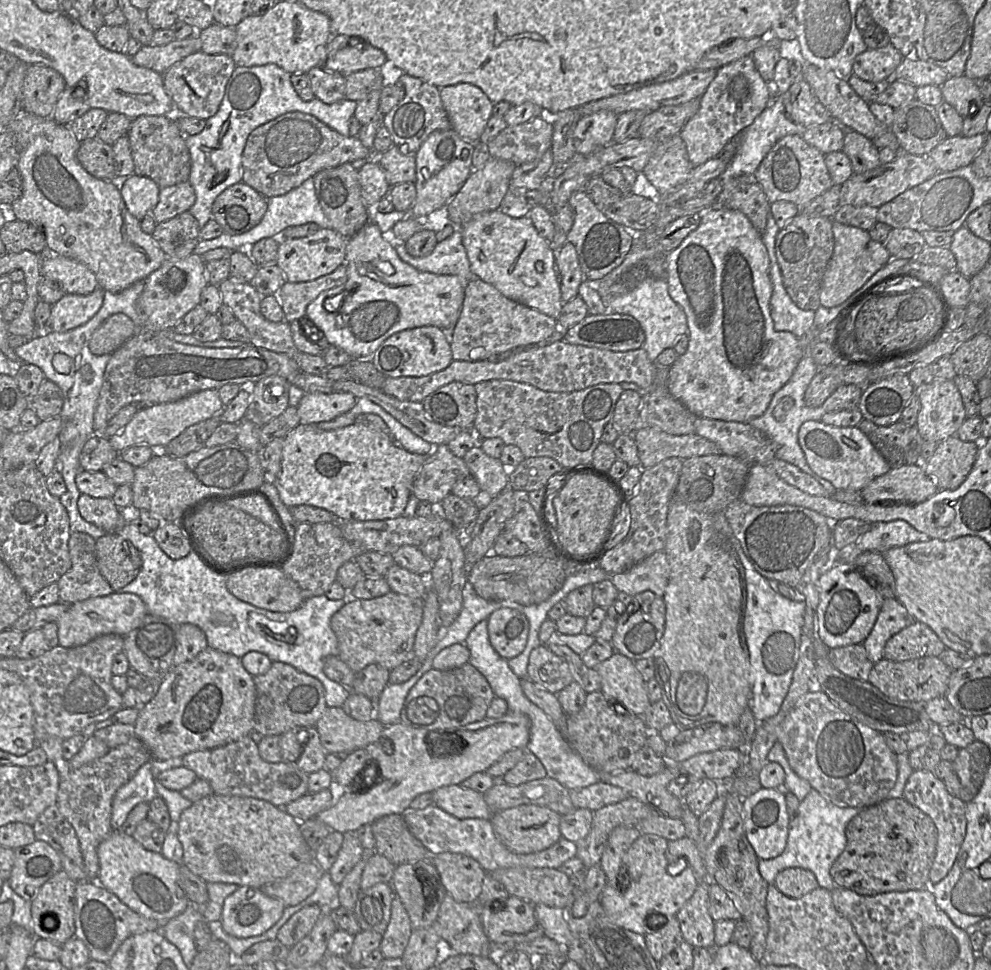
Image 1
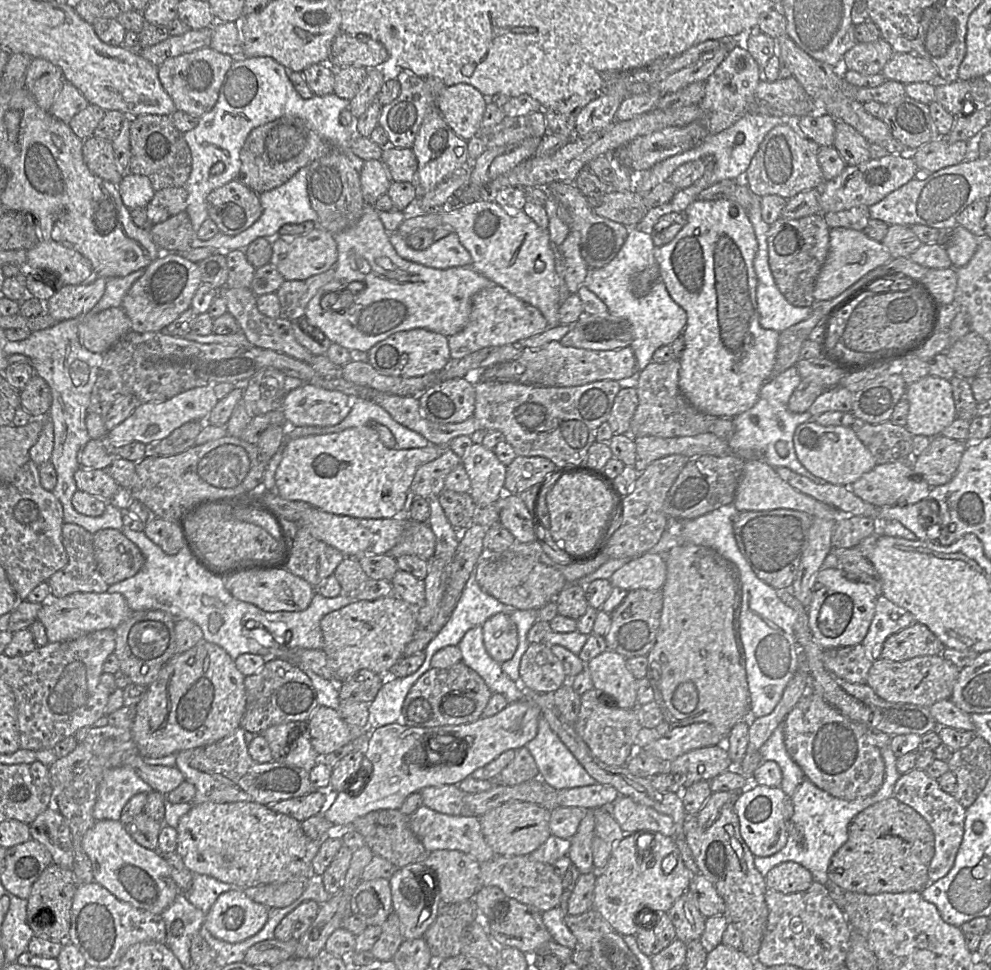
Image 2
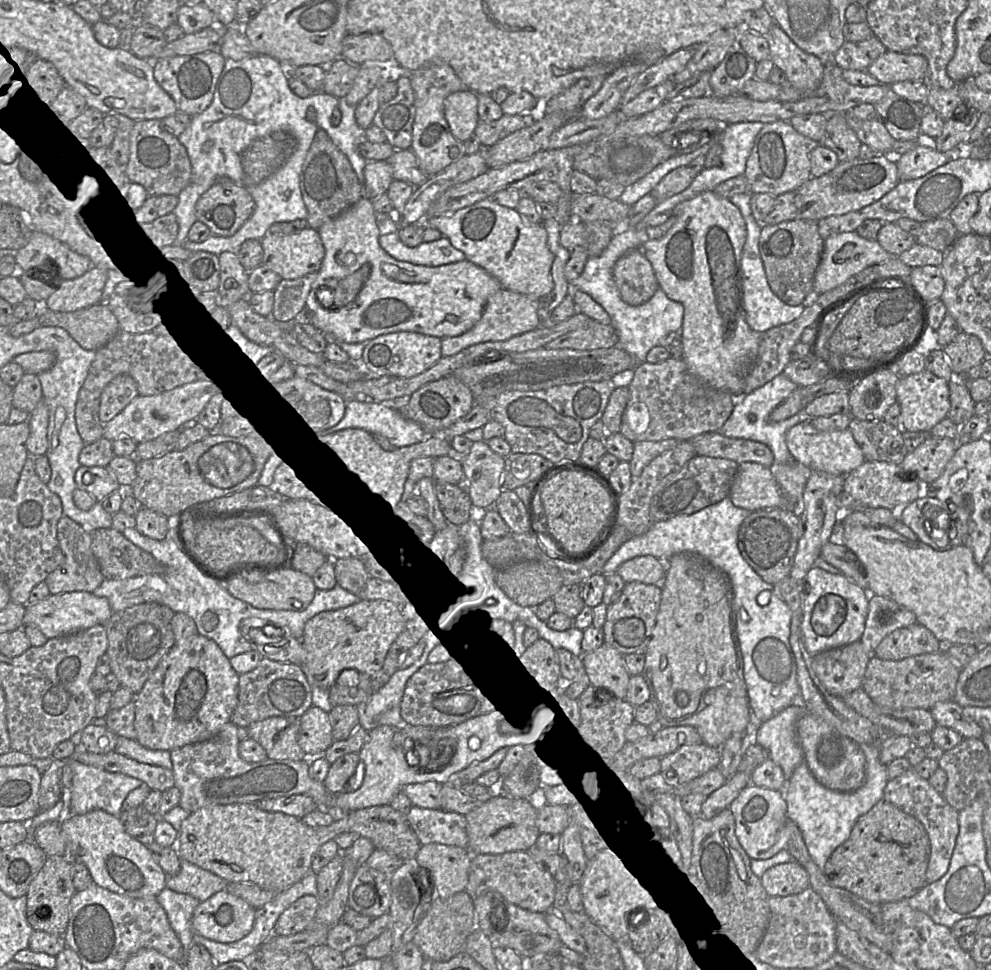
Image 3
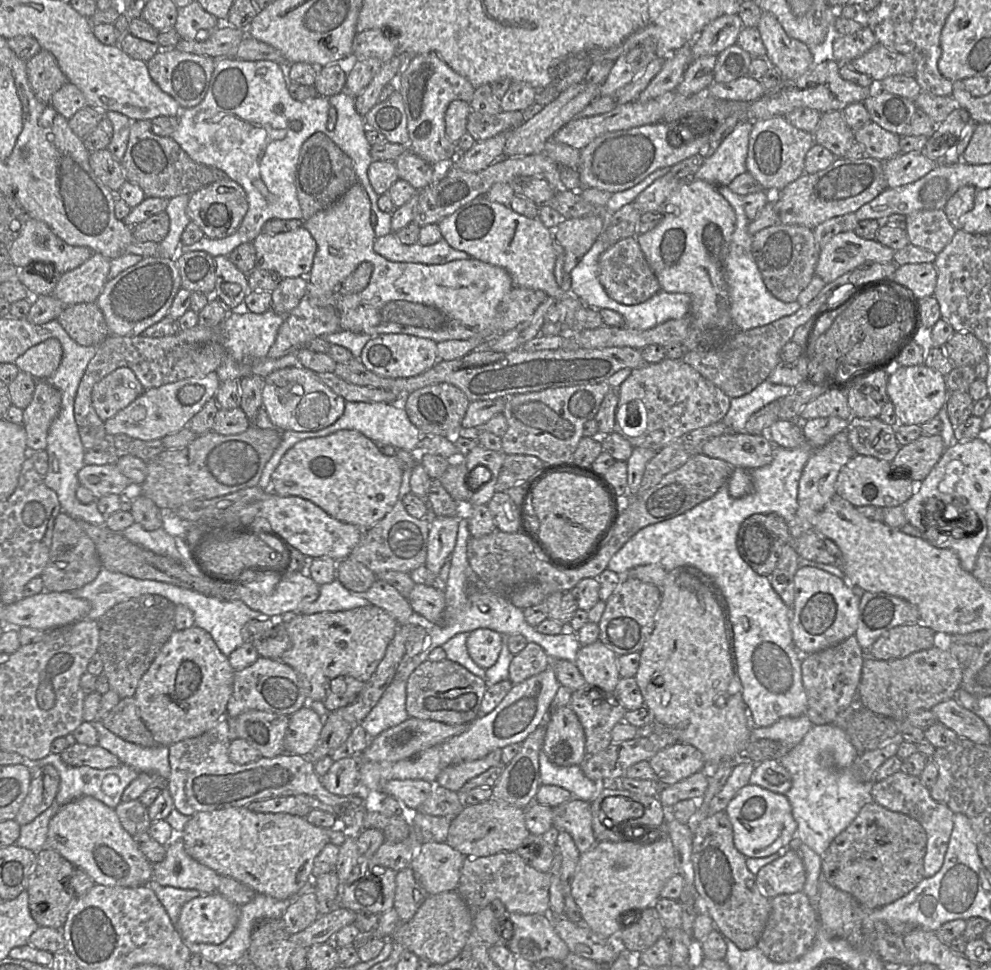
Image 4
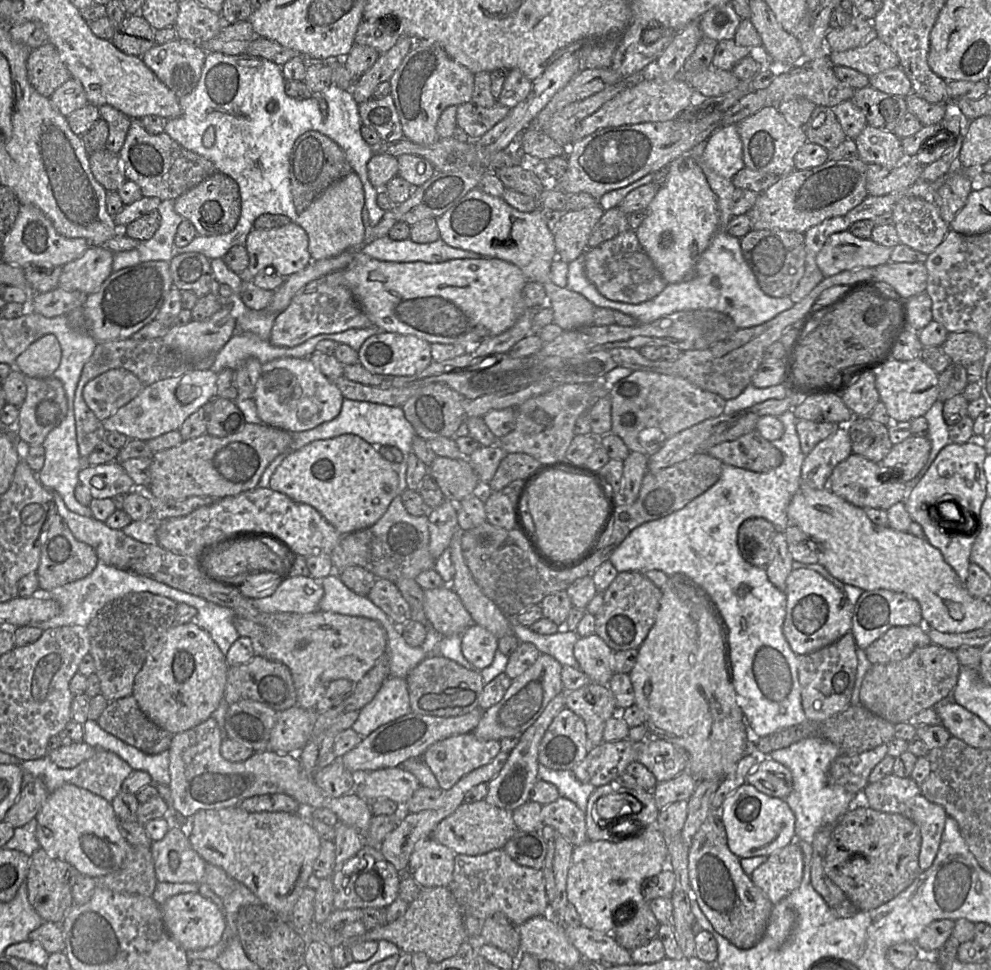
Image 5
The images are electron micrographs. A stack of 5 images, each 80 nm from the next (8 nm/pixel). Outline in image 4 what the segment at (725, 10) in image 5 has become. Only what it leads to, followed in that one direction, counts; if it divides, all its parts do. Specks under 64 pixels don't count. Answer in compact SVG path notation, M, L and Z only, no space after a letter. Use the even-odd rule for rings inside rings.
M724 14L709 24L696 36L691 45L691 58L717 56L727 47L736 44L743 27L738 14Z

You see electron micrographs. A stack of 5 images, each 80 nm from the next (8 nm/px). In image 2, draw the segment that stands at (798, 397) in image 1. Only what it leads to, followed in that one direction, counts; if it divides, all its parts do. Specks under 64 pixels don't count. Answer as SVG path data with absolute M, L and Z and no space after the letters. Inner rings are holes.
M795 365L786 369L776 377L771 377L761 388L758 401L746 412L735 416L733 420L734 433L728 440L734 454L744 461L762 461L774 469L786 467L821 485L827 483L807 470L798 460L794 447L794 432L796 428L807 421L814 421L814 416L808 411L794 413L788 409L788 401L802 378Z

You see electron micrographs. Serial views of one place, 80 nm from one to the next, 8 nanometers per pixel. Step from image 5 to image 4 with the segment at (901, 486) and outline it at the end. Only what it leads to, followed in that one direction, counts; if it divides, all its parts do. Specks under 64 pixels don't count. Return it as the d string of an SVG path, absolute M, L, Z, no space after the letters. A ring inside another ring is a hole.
M856 454L841 467L835 484L836 494L854 507L889 508L904 505L913 495L917 483L921 482L912 482L907 474L905 476L901 474L902 470L894 473L890 463L871 456Z

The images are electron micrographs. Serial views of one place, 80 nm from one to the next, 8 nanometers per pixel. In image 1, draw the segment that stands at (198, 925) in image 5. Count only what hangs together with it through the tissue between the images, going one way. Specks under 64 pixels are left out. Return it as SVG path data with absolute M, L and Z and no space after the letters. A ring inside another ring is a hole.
M239 886L223 903L221 925L237 938L258 936L270 929L281 917L285 905L260 889Z

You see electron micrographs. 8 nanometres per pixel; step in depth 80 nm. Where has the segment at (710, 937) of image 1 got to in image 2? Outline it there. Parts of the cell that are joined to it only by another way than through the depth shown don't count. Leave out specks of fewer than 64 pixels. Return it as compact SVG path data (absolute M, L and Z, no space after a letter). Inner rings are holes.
M689 891L676 900L667 914L678 940L687 943L701 938L707 918L702 915L696 898Z

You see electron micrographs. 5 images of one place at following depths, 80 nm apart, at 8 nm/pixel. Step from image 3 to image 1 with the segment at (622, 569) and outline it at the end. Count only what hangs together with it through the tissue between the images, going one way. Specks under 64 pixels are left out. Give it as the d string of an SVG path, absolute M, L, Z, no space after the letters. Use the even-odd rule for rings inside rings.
M657 551L629 569L611 576L618 592L635 596L651 591L663 597L669 581L670 566L664 551Z

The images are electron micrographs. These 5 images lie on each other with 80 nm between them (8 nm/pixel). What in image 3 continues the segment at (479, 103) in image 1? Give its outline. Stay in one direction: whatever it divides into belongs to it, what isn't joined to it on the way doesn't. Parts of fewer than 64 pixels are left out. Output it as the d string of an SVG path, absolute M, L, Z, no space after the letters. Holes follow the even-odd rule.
M469 89L449 94L444 100L444 117L458 141L468 140L479 122L477 94Z

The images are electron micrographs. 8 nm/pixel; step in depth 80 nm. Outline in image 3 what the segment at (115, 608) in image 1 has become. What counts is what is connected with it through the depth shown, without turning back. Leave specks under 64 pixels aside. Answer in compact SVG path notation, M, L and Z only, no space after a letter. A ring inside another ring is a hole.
M67 592L49 595L36 603L27 603L23 617L24 625L34 624L48 638L77 633L95 625L105 624L113 615L109 601L91 592Z

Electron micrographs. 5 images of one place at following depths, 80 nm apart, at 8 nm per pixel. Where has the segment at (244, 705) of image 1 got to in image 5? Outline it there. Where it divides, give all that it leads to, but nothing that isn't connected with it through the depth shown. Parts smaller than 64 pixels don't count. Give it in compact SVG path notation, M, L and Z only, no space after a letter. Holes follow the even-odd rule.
M195 621L171 626L150 650L134 680L132 696L157 726L177 734L209 719L224 697L228 664L210 634Z

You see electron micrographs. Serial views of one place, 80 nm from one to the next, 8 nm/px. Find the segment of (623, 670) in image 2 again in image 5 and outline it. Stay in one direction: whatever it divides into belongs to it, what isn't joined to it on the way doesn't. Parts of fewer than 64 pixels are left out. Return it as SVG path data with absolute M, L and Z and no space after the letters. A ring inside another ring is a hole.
M597 634L579 637L574 656L591 683L607 685L614 674L613 651Z

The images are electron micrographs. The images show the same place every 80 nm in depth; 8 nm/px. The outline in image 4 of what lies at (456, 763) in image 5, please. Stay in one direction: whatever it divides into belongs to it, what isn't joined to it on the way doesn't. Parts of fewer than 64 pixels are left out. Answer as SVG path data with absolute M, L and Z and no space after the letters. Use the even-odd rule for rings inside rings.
M496 749L481 759L447 766L440 772L435 784L458 792L472 778L502 763L501 757L502 750Z

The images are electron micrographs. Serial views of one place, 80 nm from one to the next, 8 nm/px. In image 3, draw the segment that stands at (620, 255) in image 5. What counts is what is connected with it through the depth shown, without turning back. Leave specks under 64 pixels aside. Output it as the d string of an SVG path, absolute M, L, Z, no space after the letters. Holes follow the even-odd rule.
M641 249L631 250L616 261L613 278L622 300L632 306L647 302L659 288L653 267Z

